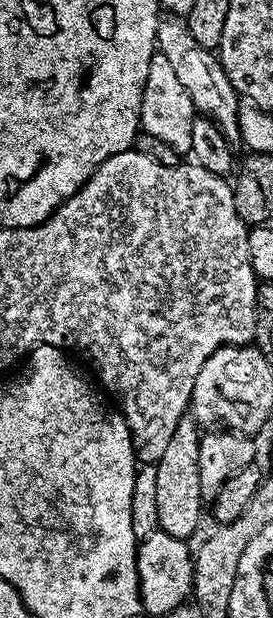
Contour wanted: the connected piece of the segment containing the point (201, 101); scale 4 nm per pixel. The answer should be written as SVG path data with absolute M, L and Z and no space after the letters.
M165 17L158 22L157 47L159 54L167 57L167 62L175 69L183 89L187 89L193 98L194 108L204 118L212 119L229 143L240 144L239 111L242 100L231 85L220 58L214 52L203 49L203 45L191 37L188 22L181 17Z

